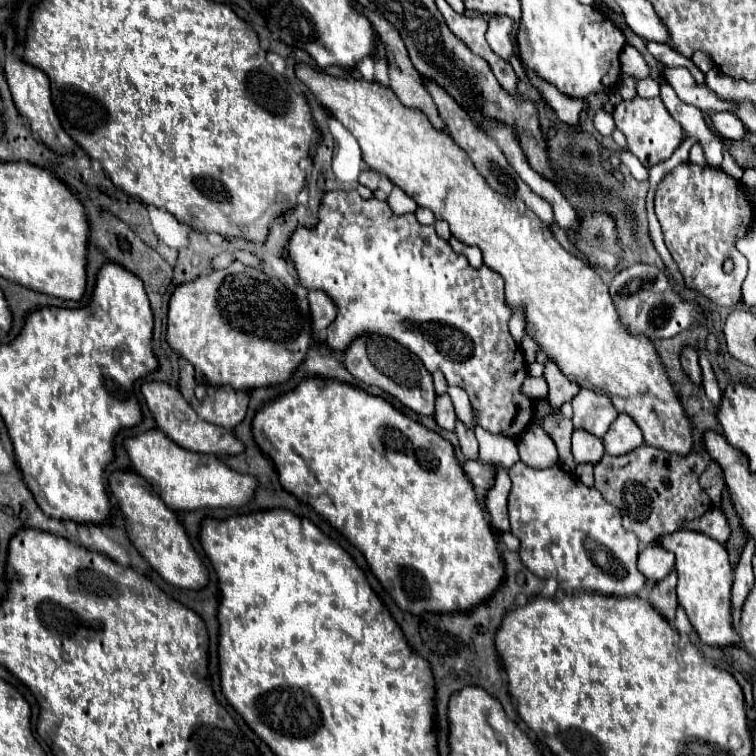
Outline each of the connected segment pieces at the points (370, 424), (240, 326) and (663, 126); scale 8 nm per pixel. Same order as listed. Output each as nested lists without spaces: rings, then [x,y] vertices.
[[[308,376],[294,390],[274,398],[272,402],[264,404],[256,412],[254,422],[252,422],[252,436],[254,436],[256,444],[260,446],[260,450],[266,456],[270,456],[284,490],[294,494],[300,502],[310,504],[320,516],[324,516],[336,530],[340,530],[364,554],[370,570],[374,572],[374,576],[384,586],[384,590],[394,598],[394,602],[400,608],[404,608],[412,614],[466,612],[466,610],[472,610],[476,604],[484,602],[488,596],[492,596],[496,592],[496,588],[500,586],[502,576],[504,576],[504,564],[502,564],[492,528],[490,528],[488,520],[484,518],[484,508],[476,498],[474,488],[468,482],[468,476],[462,472],[462,466],[454,458],[452,444],[448,440],[444,440],[442,436],[438,436],[436,432],[424,428],[422,424],[414,422],[412,418],[408,418],[402,412],[398,412],[396,408],[392,408],[390,402],[386,402],[378,396],[372,396],[360,388],[354,388],[350,384],[344,384],[344,382]]]
[[[238,260],[226,270],[214,270],[208,276],[198,276],[192,282],[180,284],[168,302],[168,346],[178,356],[186,358],[210,384],[230,386],[234,390],[252,390],[286,382],[304,360],[312,334],[306,290],[290,290],[280,280],[252,270]]]
[[[636,96],[634,100],[628,102],[620,102],[614,112],[614,122],[616,128],[626,136],[628,140],[628,150],[642,162],[642,166],[650,168],[666,158],[672,156],[672,152],[680,146],[684,132],[680,128],[680,124],[668,114],[664,102],[660,98],[640,98]]]

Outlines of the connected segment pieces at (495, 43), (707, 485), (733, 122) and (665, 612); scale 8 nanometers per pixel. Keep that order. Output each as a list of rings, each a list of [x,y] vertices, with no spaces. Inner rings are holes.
[[[494,16],[490,18],[490,28],[488,28],[488,44],[490,48],[502,58],[502,60],[508,60],[512,56],[516,56],[514,52],[514,42],[516,38],[512,36],[512,30],[514,30],[514,20],[508,18],[508,16]]]
[[[710,462],[706,472],[700,476],[700,486],[710,496],[712,504],[716,508],[720,508],[720,496],[722,496],[722,490],[724,490],[724,476],[722,476],[722,470],[720,470],[718,464]]]
[[[714,112],[710,114],[710,120],[724,140],[740,140],[746,134],[744,124],[740,126],[740,120],[736,120],[736,116],[732,116],[730,112]]]
[[[676,574],[666,576],[660,584],[652,584],[652,594],[648,598],[652,606],[668,620],[674,620],[676,608],[678,608],[678,596],[676,596]]]

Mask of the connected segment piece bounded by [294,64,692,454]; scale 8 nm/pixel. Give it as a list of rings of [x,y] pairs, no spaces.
[[[296,64],[294,70],[298,80],[304,82],[304,86],[318,98],[324,110],[358,140],[362,158],[372,170],[382,172],[390,182],[394,182],[408,196],[412,196],[418,206],[430,208],[436,220],[446,220],[454,238],[470,246],[476,244],[482,250],[484,264],[496,270],[506,282],[508,306],[512,310],[522,306],[526,314],[526,334],[536,340],[538,348],[548,354],[548,358],[560,368],[560,372],[564,372],[568,380],[572,380],[580,388],[588,388],[592,392],[608,396],[620,414],[628,414],[638,424],[644,436],[644,444],[676,454],[690,452],[690,422],[666,378],[662,362],[656,356],[654,344],[644,336],[630,336],[618,324],[616,308],[602,278],[584,260],[566,252],[552,236],[550,228],[540,222],[538,216],[532,214],[522,200],[502,196],[488,188],[484,178],[472,166],[470,158],[460,152],[452,138],[446,132],[436,132],[436,128],[432,128],[430,120],[420,110],[404,108],[390,88],[378,82],[336,78],[306,64]]]

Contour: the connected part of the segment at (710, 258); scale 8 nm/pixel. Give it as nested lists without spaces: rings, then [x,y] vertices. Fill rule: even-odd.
[[[684,162],[664,176],[654,196],[654,212],[662,226],[666,248],[684,274],[688,288],[726,308],[734,308],[740,302],[740,288],[748,274],[748,262],[734,248],[740,226],[740,188],[742,182],[720,168]],[[726,256],[734,258],[732,274],[722,272]]]

